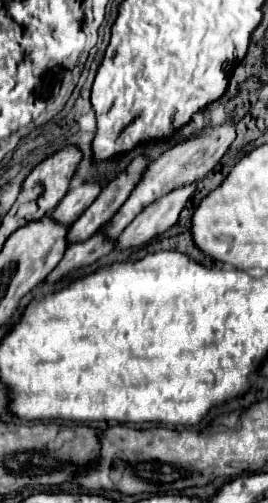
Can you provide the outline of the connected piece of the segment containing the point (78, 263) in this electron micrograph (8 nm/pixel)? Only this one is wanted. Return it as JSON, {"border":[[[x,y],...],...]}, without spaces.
{"border":[[[98,229],[92,237],[88,237],[84,241],[76,241],[68,247],[68,253],[60,261],[60,265],[52,271],[52,275],[48,275],[48,281],[54,283],[62,275],[66,275],[78,267],[86,267],[90,263],[96,263],[100,257],[108,255],[114,247],[116,247],[116,239],[110,239],[108,235],[102,233],[102,229]]]}

